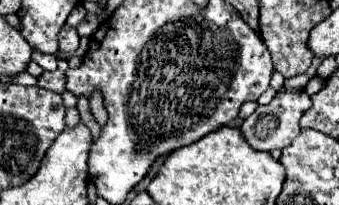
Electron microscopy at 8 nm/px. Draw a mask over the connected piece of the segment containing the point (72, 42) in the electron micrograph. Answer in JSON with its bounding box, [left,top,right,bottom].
[58,24,80,52]

